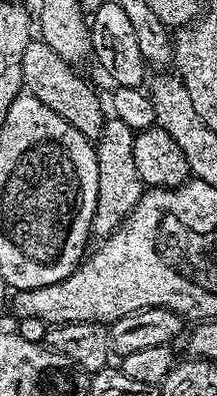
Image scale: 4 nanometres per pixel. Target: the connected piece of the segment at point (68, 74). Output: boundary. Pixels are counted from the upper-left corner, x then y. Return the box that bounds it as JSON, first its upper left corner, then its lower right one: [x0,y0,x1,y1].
[20,40,107,140]

